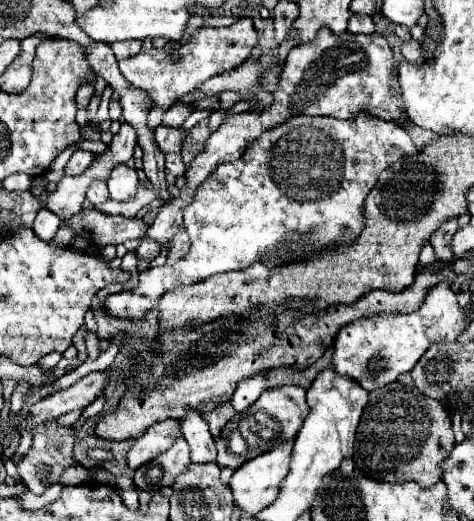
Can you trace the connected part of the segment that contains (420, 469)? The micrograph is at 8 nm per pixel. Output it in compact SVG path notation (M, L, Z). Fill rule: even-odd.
M398 382L370 392L370 402L356 430L354 450L354 462L364 474L384 482L414 480L428 488L442 478L440 464L448 458L452 448L454 432L450 414L440 402Z

